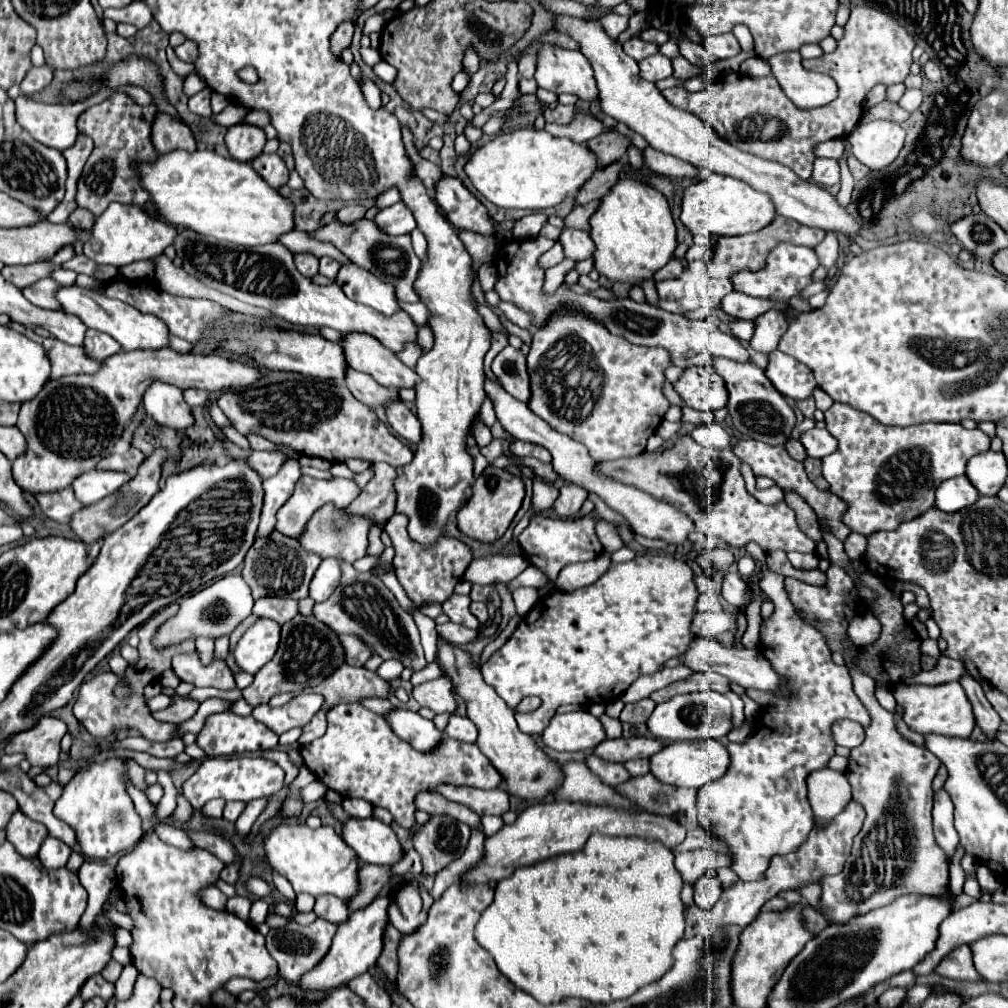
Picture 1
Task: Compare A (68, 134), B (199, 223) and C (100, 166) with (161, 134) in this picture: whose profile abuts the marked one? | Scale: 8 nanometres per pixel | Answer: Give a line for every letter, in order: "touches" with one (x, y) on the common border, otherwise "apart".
A: apart
B: touches (180, 149)
C: touches (150, 134)

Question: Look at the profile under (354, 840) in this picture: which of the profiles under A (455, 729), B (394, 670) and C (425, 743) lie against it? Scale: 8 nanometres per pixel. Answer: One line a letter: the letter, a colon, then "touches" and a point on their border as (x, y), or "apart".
A: apart
B: apart
C: apart

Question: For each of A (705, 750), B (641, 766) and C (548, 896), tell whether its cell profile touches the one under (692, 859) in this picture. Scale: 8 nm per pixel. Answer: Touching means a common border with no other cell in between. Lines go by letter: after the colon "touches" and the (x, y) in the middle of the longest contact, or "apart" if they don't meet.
A: apart
B: apart
C: touches (678, 870)

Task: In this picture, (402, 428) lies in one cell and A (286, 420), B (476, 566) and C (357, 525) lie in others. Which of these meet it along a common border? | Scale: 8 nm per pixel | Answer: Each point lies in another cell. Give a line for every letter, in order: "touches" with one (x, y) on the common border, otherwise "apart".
A: touches (395, 433)
B: apart
C: apart

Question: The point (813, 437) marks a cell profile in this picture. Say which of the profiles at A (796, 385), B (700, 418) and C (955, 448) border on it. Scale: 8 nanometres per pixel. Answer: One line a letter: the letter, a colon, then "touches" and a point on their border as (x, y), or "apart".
A: apart
B: apart
C: touches (835, 442)

